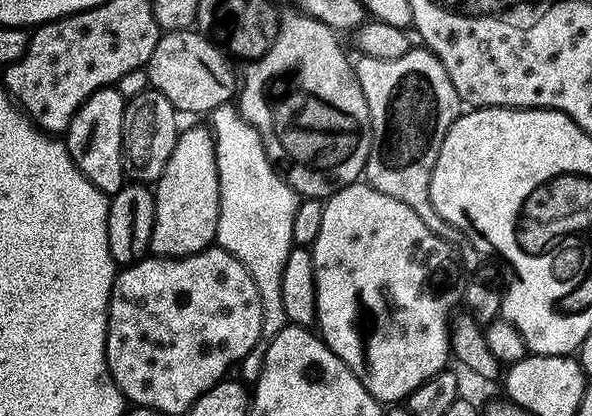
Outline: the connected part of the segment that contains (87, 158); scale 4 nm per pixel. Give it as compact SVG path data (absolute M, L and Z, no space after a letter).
M101 88L84 101L83 108L76 113L66 135L66 145L76 166L102 193L109 196L119 194L126 185L124 125L127 107L125 95L120 95L116 90Z

